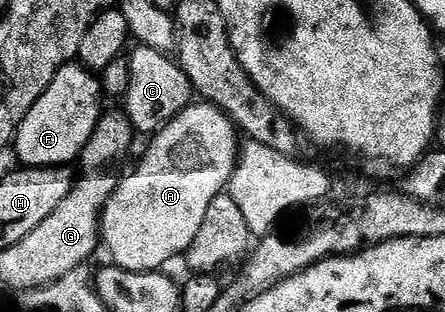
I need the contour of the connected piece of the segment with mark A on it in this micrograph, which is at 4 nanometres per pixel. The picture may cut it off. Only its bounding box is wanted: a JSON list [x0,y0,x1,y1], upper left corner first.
[100,102,242,272]

